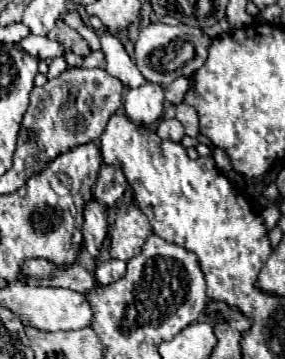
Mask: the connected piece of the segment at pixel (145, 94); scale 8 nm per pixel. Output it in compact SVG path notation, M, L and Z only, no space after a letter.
M143 84L139 88L129 88L125 94L125 112L137 124L153 124L163 114L163 86Z

